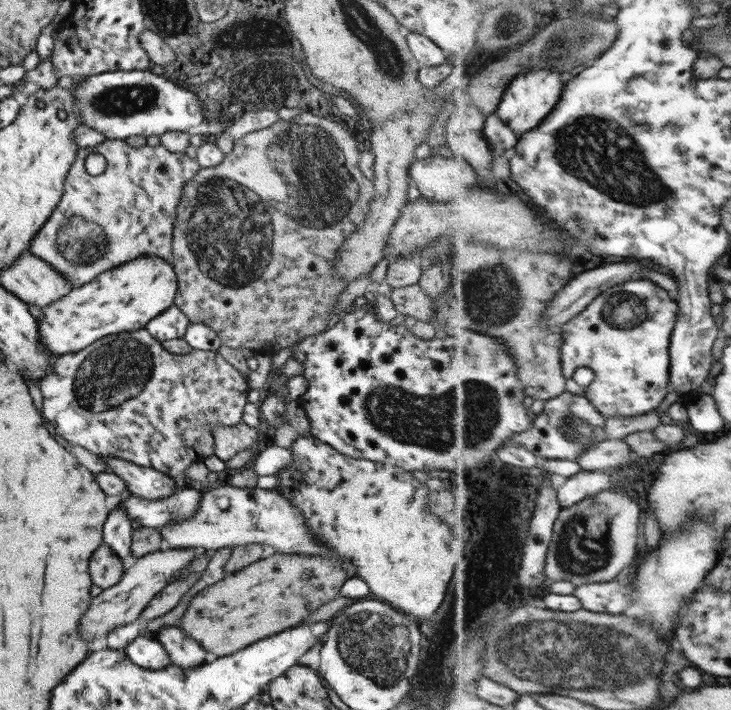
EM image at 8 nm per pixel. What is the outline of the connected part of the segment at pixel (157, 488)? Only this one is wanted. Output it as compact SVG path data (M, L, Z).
M103 457L112 473L123 478L127 491L148 500L162 500L178 489L174 478L118 457Z

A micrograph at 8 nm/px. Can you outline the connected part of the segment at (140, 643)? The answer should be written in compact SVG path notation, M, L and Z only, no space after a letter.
M138 635L128 644L124 652L134 664L144 668L158 670L171 664L170 657L162 648L162 643L155 637Z

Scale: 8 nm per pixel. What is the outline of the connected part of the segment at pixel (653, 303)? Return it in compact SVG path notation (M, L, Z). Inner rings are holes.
M632 280L632 282L618 284L618 286L614 286L612 290L606 290L606 292L598 296L584 312L580 313L579 316L572 321L567 322L566 325L563 325L565 328L565 337L563 338L563 367L565 369L565 375L568 379L572 379L578 368L586 366L592 369L595 373L595 379L587 387L586 396L607 419L616 417L636 417L655 411L658 406L662 406L662 404L666 402L666 398L668 398L668 394L671 392L671 344L678 321L679 302L672 298L670 292L667 292L666 288L662 288L660 284L656 284L656 282L652 282L652 280Z

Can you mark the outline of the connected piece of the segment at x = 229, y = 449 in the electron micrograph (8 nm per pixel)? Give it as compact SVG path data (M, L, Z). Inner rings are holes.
M242 422L234 426L214 425L212 428L214 437L214 455L224 462L232 456L251 448L258 437L258 429Z

